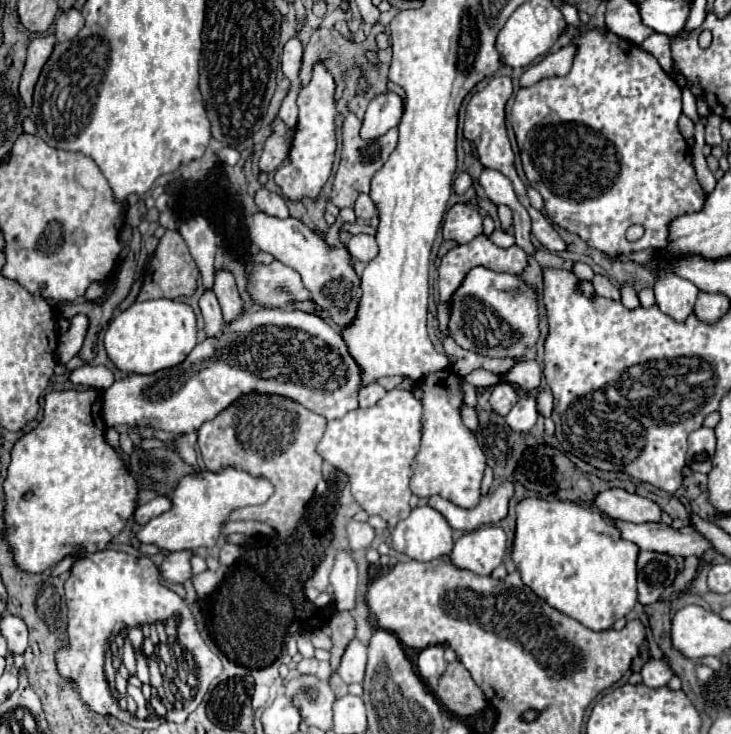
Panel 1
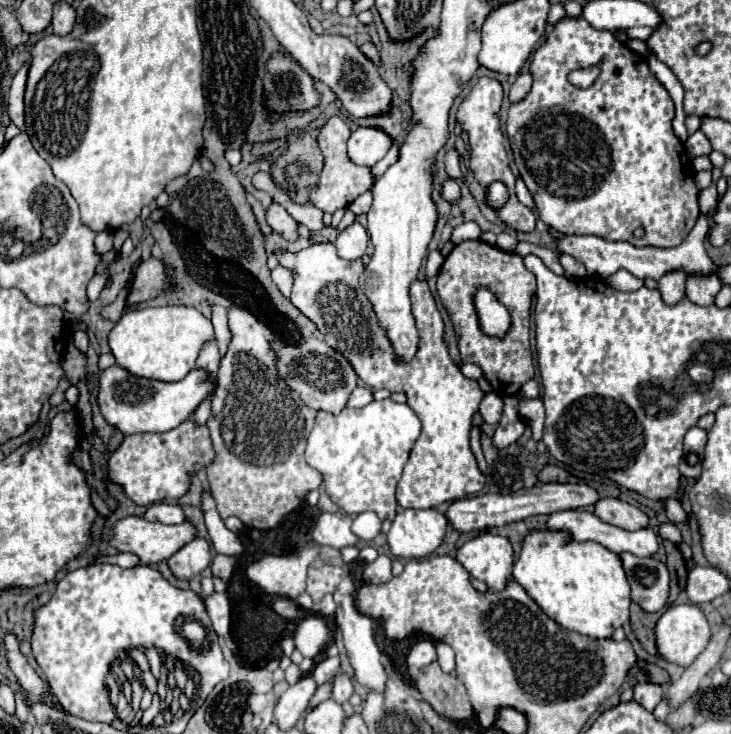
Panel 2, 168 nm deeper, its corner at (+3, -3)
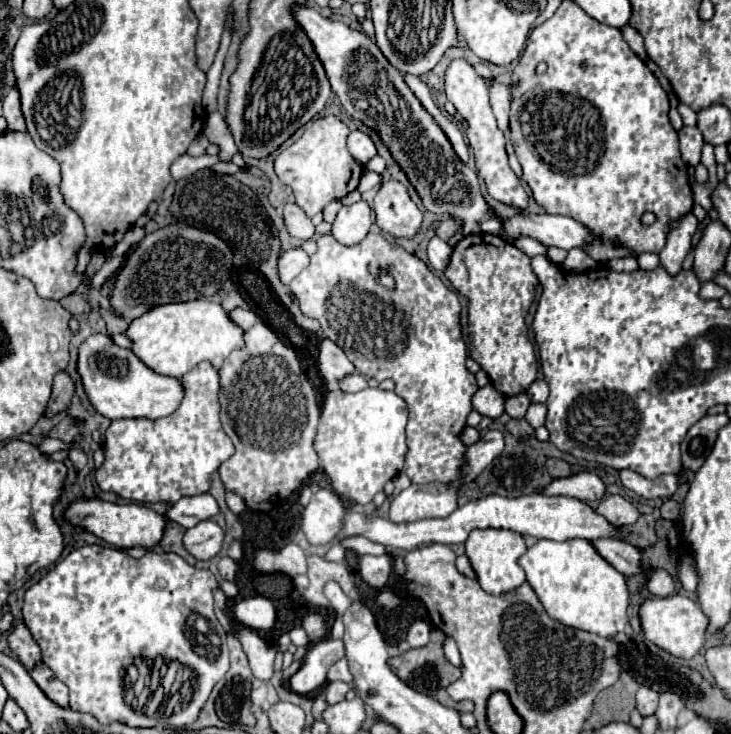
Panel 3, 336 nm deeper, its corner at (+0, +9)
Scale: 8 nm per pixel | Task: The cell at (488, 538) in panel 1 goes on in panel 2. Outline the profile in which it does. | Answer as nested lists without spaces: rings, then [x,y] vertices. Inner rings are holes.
[[[482,532],[458,548],[456,560],[470,576],[486,582],[490,592],[500,592],[512,576],[512,554],[508,538]]]

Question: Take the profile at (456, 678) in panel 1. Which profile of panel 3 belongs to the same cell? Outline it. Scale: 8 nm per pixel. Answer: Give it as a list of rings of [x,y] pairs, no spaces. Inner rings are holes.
[[[435,628],[435,630],[431,632],[431,640],[429,640],[427,646],[423,646],[423,648],[411,648],[411,650],[399,654],[399,656],[393,656],[393,658],[389,658],[387,664],[389,664],[389,668],[391,668],[407,686],[411,686],[413,690],[417,690],[417,692],[421,692],[421,694],[427,694],[427,696],[435,698],[437,702],[447,704],[449,708],[455,708],[455,710],[459,710],[459,712],[471,712],[471,710],[473,710],[473,704],[471,704],[471,702],[453,702],[453,700],[447,696],[447,690],[445,690],[445,688],[461,676],[461,670],[455,668],[455,666],[445,658],[445,654],[443,654],[443,642],[445,642],[445,634]]]

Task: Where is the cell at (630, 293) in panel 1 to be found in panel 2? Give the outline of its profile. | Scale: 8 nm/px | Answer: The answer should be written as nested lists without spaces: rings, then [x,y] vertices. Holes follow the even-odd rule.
[[[620,270],[616,274],[612,274],[608,280],[606,280],[612,288],[620,290],[620,292],[632,292],[632,290],[638,290],[644,286],[644,282],[636,276],[632,276],[628,270]]]

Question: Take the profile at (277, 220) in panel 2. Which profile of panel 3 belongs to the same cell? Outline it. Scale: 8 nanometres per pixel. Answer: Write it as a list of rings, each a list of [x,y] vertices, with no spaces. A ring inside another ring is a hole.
[[[285,204],[283,218],[291,236],[301,238],[301,240],[309,240],[315,236],[315,226],[311,218],[297,204]]]

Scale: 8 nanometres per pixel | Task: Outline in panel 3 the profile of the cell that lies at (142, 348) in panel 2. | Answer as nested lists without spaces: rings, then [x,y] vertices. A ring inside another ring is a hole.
[[[193,300],[179,304],[165,304],[153,308],[141,318],[129,324],[127,336],[133,340],[133,352],[157,374],[181,378],[199,362],[211,362],[213,368],[221,368],[223,360],[237,348],[245,348],[243,330],[229,318],[227,310],[219,302]]]

